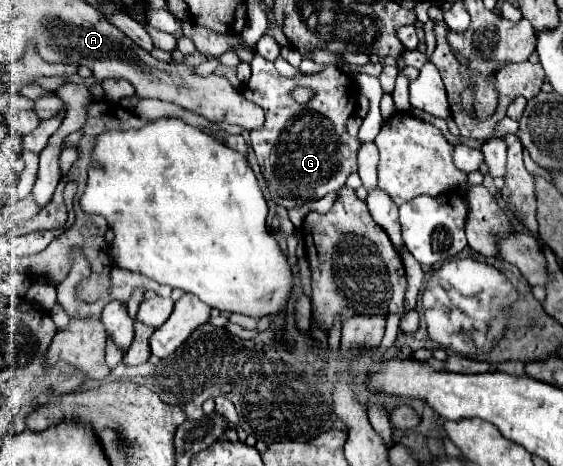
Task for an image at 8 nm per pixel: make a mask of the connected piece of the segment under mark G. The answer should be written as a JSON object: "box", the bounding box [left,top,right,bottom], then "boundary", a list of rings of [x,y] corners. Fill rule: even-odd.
{"box":[241,54,361,210],"boundary":[[[255,54],[251,70],[251,80],[241,94],[265,110],[263,126],[251,130],[251,146],[257,154],[271,200],[291,210],[343,188],[347,176],[357,172],[357,152],[361,148],[361,142],[351,138],[345,128],[357,106],[355,82],[337,66],[329,66],[319,74],[287,80],[277,72],[273,62],[259,54]],[[301,86],[313,92],[307,104],[299,104],[291,96]]]}

